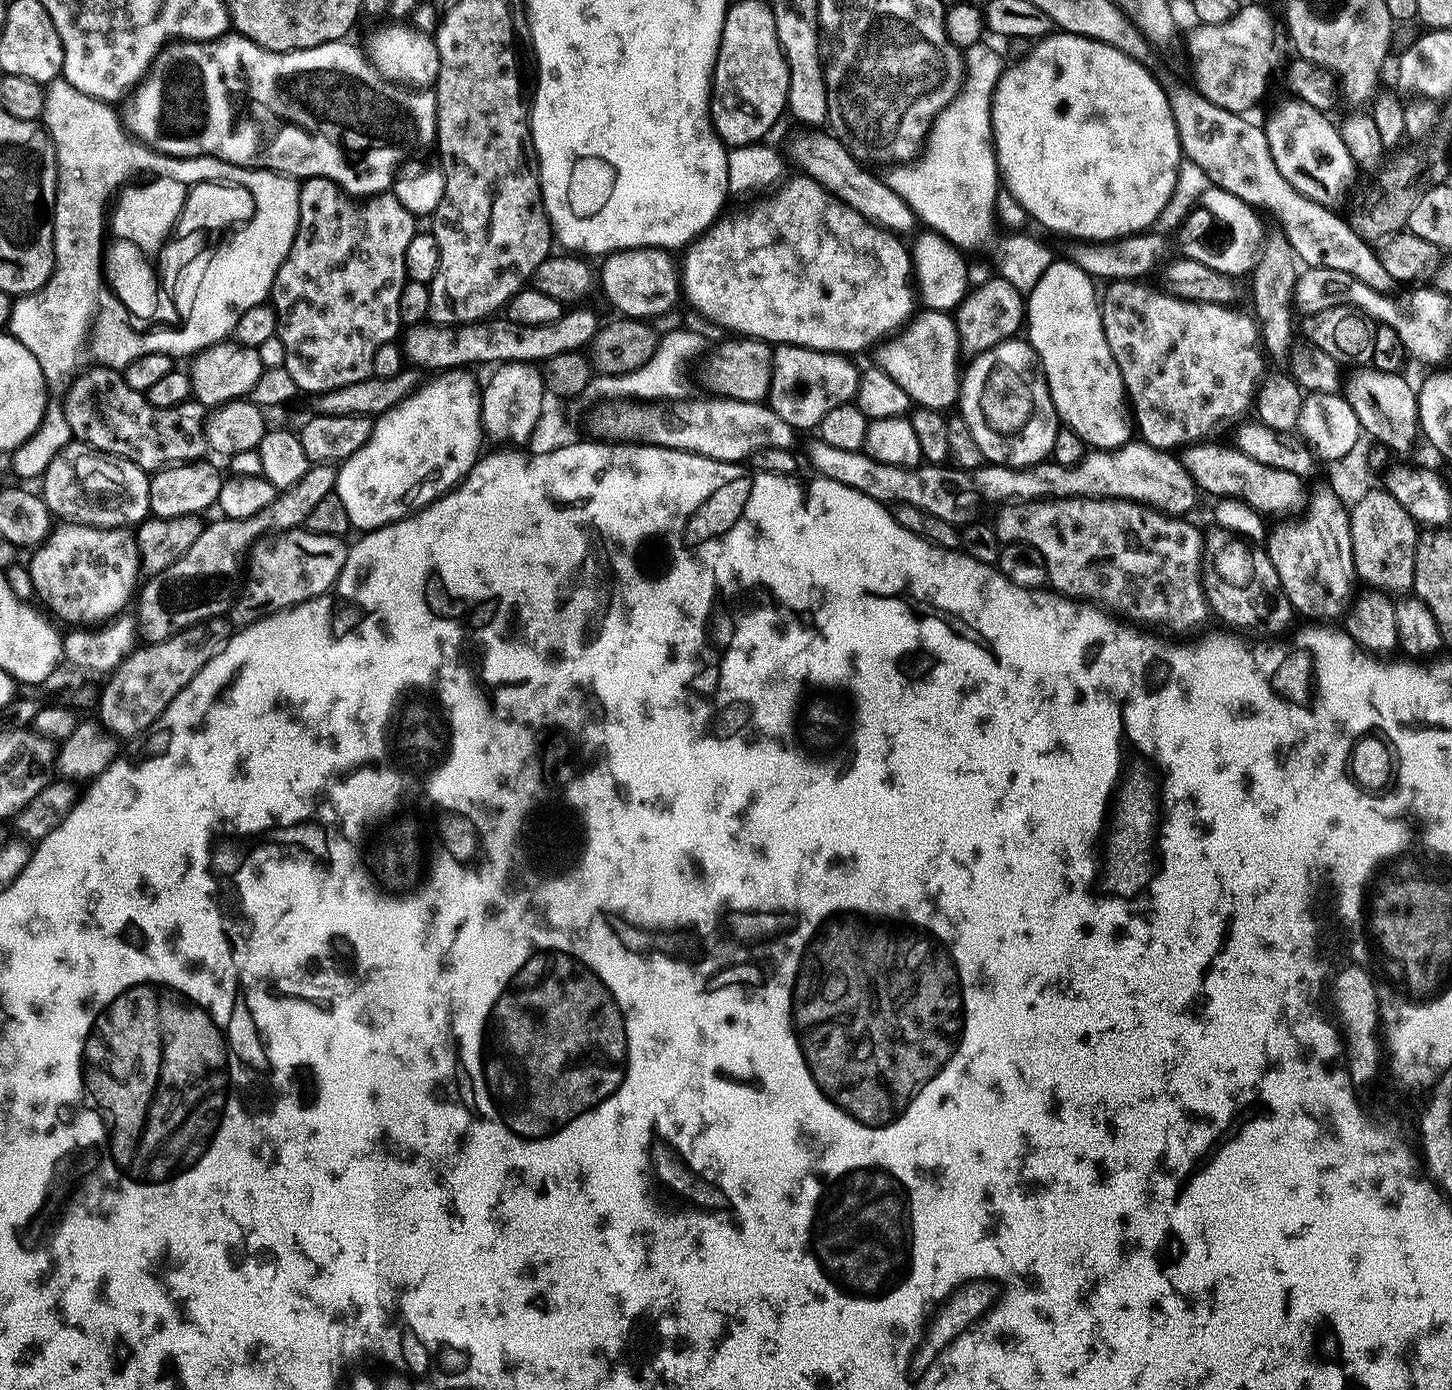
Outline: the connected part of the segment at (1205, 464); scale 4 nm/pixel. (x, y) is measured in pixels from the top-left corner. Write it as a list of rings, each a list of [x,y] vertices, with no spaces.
[[[1201,442],[1183,449],[1184,468],[1194,478],[1197,489],[1201,493],[1209,492],[1213,498],[1233,497],[1243,500],[1256,512],[1292,512],[1300,503],[1305,503],[1305,481],[1301,477],[1290,474],[1286,470],[1278,470],[1264,466],[1262,462],[1254,462],[1246,453],[1236,446],[1222,448],[1216,442]]]

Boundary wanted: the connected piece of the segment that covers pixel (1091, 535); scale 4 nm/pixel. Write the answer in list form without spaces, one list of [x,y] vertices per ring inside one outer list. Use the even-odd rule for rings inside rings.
[[[1071,496],[1065,500],[1025,500],[1023,502],[1009,502],[999,509],[1000,512],[994,519],[994,527],[998,538],[1004,544],[1029,544],[1046,562],[1048,571],[1047,583],[1061,596],[1067,596],[1069,600],[1087,602],[1124,622],[1131,622],[1145,629],[1161,628],[1164,632],[1192,632],[1199,624],[1210,620],[1210,605],[1208,596],[1204,593],[1204,581],[1202,579],[1202,561],[1204,558],[1204,536],[1188,518],[1170,516],[1148,507],[1147,504],[1135,504],[1132,500],[1095,500],[1085,496]]]

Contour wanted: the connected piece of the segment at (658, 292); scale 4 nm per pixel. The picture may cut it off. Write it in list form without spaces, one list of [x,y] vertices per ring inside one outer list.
[[[627,248],[609,253],[598,274],[601,293],[620,311],[617,313],[629,319],[650,320],[673,311],[682,294],[682,282],[679,269],[669,256],[659,248]]]

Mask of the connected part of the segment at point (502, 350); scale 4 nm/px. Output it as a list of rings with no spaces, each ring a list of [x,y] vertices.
[[[588,306],[569,307],[557,320],[542,326],[512,324],[506,318],[489,318],[463,326],[435,326],[430,322],[414,324],[407,329],[406,356],[416,366],[424,366],[428,356],[432,356],[433,362],[442,368],[440,370],[464,370],[472,366],[468,364],[499,366],[505,362],[546,362],[558,354],[578,352],[591,345],[602,320],[584,307]]]

